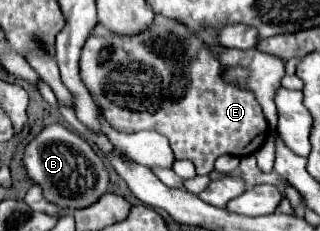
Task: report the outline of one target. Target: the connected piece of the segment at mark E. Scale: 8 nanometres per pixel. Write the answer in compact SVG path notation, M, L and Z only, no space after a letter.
M156 16L154 24L146 28L146 32L138 32L138 36L118 36L108 28L102 28L102 24L96 24L82 48L79 67L82 82L92 86L94 102L116 130L128 134L138 130L156 130L164 134L172 144L174 156L178 156L178 160L192 160L200 176L210 174L214 170L214 160L222 154L254 154L268 136L268 122L256 96L248 88L222 80L222 64L212 54L210 46L190 32L190 28L180 20Z

